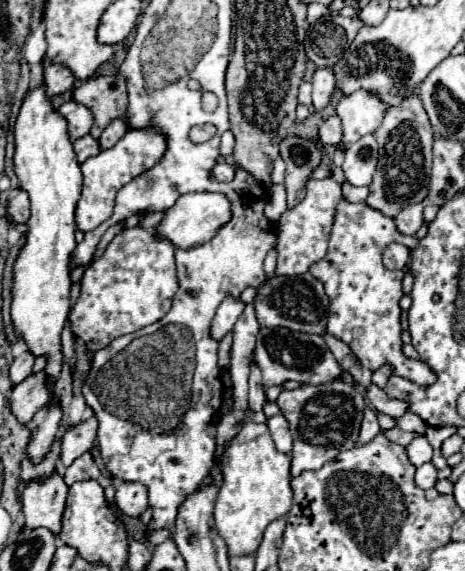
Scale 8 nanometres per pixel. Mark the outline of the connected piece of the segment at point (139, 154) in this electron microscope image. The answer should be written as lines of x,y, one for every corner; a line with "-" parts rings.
146,125
142,129
130,129
114,147
100,151
98,155
86,159
82,163
82,195
76,203
76,229
86,233
96,229
102,221
106,221
112,215
114,209
114,197
116,193
130,183
134,177
146,173
156,163
162,161
164,153
168,149
168,139
156,125

